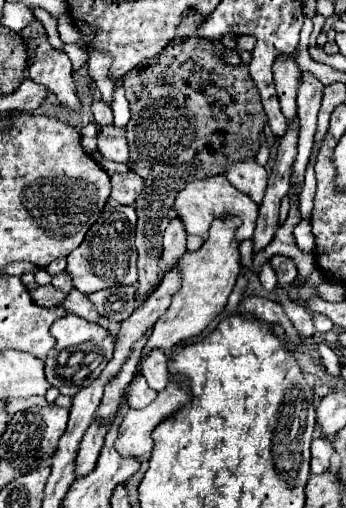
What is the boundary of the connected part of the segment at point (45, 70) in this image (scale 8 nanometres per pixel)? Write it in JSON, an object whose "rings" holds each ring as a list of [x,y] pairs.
{"rings":[[[38,20],[30,22],[20,32],[20,36],[28,42],[28,48],[34,50],[34,64],[30,66],[30,80],[34,80],[36,84],[44,84],[50,92],[54,92],[58,102],[64,108],[72,112],[80,112],[82,102],[76,92],[76,84],[72,76],[72,70],[74,70],[72,62],[62,50],[56,50],[50,46],[42,22]]]}

